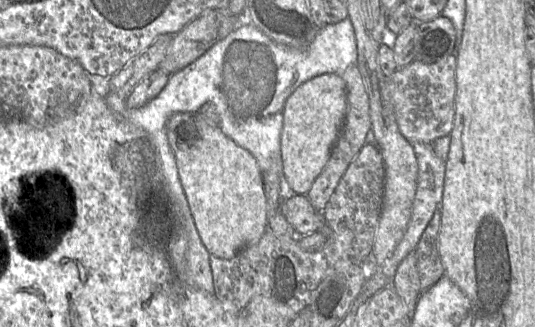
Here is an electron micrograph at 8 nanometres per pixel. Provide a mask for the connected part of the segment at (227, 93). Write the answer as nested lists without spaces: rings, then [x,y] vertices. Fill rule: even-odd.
[[[349,19],[326,24],[319,29],[313,42],[306,48],[294,48],[278,44],[264,35],[253,24],[243,24],[209,48],[196,61],[170,75],[165,87],[153,99],[137,108],[128,108],[124,114],[116,114],[118,120],[130,120],[149,140],[157,163],[164,200],[169,202],[173,221],[186,233],[185,281],[193,287],[217,296],[211,271],[210,256],[195,227],[185,194],[179,179],[173,151],[167,138],[168,119],[176,113],[199,111],[205,103],[213,103],[220,114],[220,130],[242,149],[247,150],[258,160],[263,172],[273,172],[282,176],[281,132],[283,109],[289,96],[306,81],[323,74],[339,74],[357,62],[355,31]]]

